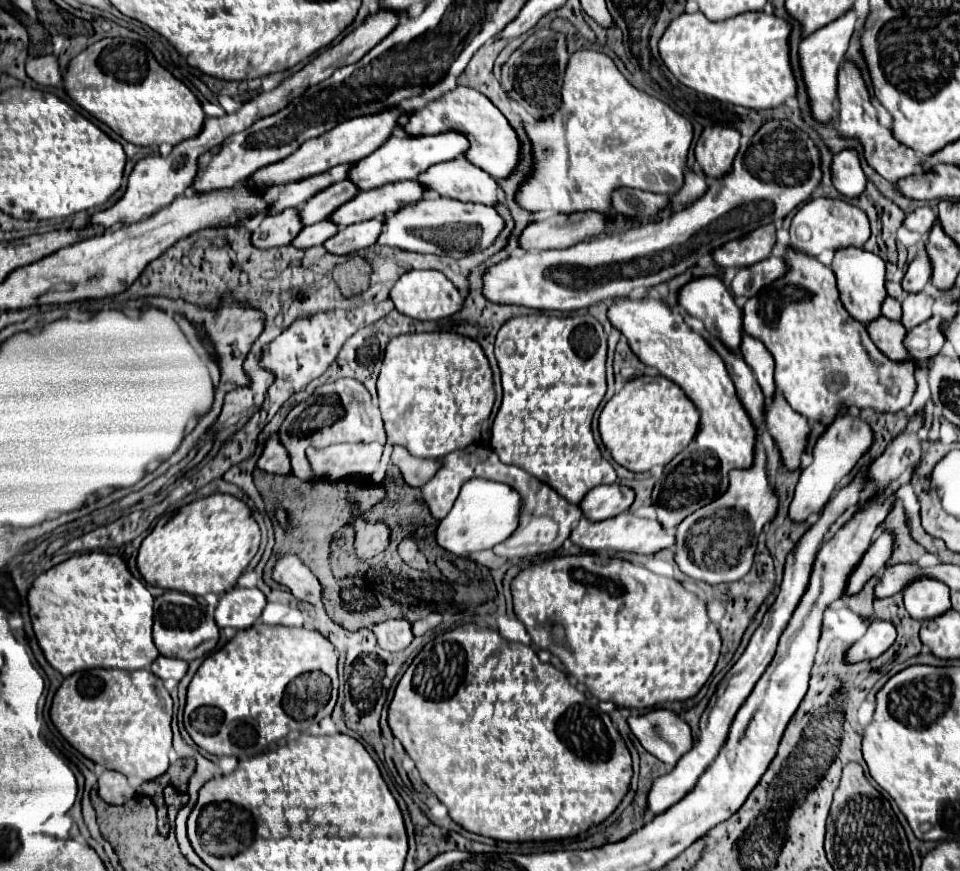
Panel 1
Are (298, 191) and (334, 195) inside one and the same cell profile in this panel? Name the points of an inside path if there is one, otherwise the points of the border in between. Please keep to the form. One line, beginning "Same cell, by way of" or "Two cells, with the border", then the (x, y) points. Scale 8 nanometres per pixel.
Two cells, with the border (298, 209), (301, 209), (301, 206), (309, 198), (318, 194), (321, 190), (325, 190), (325, 188), (347, 179)

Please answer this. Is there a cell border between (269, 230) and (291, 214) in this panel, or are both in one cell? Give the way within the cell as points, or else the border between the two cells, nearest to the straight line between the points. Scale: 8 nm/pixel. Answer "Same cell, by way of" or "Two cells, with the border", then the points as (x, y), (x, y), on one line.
Same cell, by way of (279, 224)

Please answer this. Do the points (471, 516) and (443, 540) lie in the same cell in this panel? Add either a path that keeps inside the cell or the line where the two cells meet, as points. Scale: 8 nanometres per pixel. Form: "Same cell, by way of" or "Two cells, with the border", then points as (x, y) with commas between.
Same cell, by way of (457, 525)

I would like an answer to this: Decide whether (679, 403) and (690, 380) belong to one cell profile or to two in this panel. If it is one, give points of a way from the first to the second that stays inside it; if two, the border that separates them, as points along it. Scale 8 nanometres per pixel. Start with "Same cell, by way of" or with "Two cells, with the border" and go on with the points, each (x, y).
Two cells, with the border (659, 375), (668, 378), (677, 386), (680, 386), (683, 392), (691, 399), (691, 402), (697, 407), (700, 414), (700, 422), (697, 435), (692, 441)

